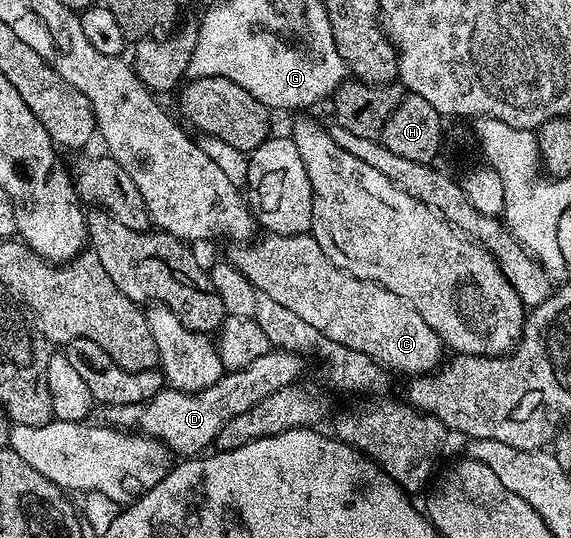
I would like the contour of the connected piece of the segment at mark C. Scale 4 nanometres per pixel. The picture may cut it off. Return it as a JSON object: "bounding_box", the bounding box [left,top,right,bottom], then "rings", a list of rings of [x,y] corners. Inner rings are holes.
{"bounding_box":[226,232,446,375],"rings":[[[311,232],[298,235],[264,235],[251,243],[236,243],[226,254],[228,264],[233,265],[242,275],[252,281],[252,285],[261,293],[285,304],[303,321],[316,327],[318,331],[342,347],[353,348],[377,361],[388,371],[397,369],[407,375],[427,375],[439,370],[445,360],[446,346],[435,331],[422,319],[422,315],[406,299],[394,295],[386,287],[373,281],[363,281],[346,271],[339,269],[318,247]]]}

